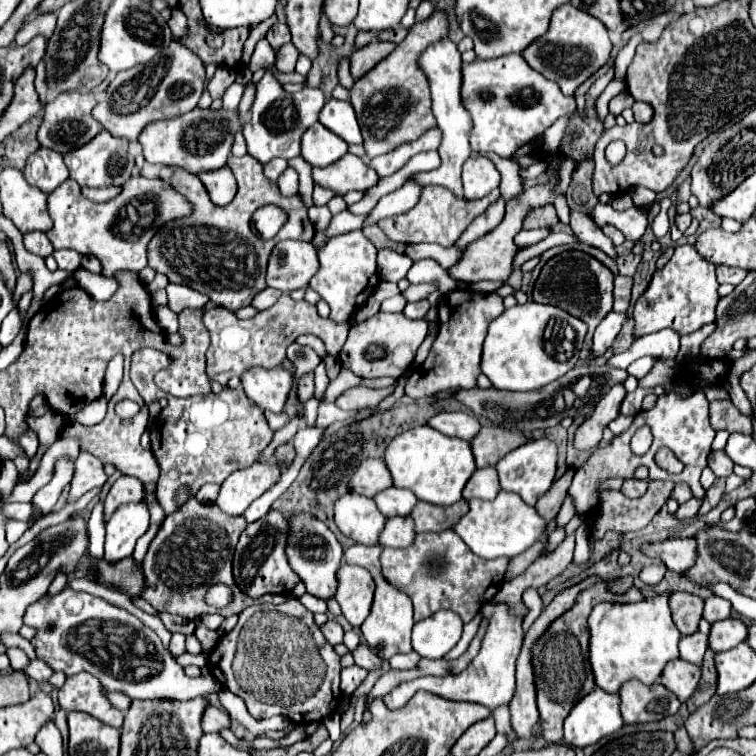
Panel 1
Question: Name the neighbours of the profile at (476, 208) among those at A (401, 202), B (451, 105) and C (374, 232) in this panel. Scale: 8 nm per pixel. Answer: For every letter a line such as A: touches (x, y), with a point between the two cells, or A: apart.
A: touches (404, 212)
B: touches (446, 189)
C: touches (387, 236)

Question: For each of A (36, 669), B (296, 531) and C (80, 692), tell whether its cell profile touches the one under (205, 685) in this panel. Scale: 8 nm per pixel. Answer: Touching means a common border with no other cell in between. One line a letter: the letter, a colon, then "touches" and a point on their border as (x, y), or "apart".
A: touches (46, 663)
B: apart
C: touches (91, 674)

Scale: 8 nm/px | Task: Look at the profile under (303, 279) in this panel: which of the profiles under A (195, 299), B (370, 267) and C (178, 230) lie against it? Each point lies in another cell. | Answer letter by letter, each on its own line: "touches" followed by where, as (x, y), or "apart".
A: apart
B: touches (316, 268)
C: touches (271, 251)

